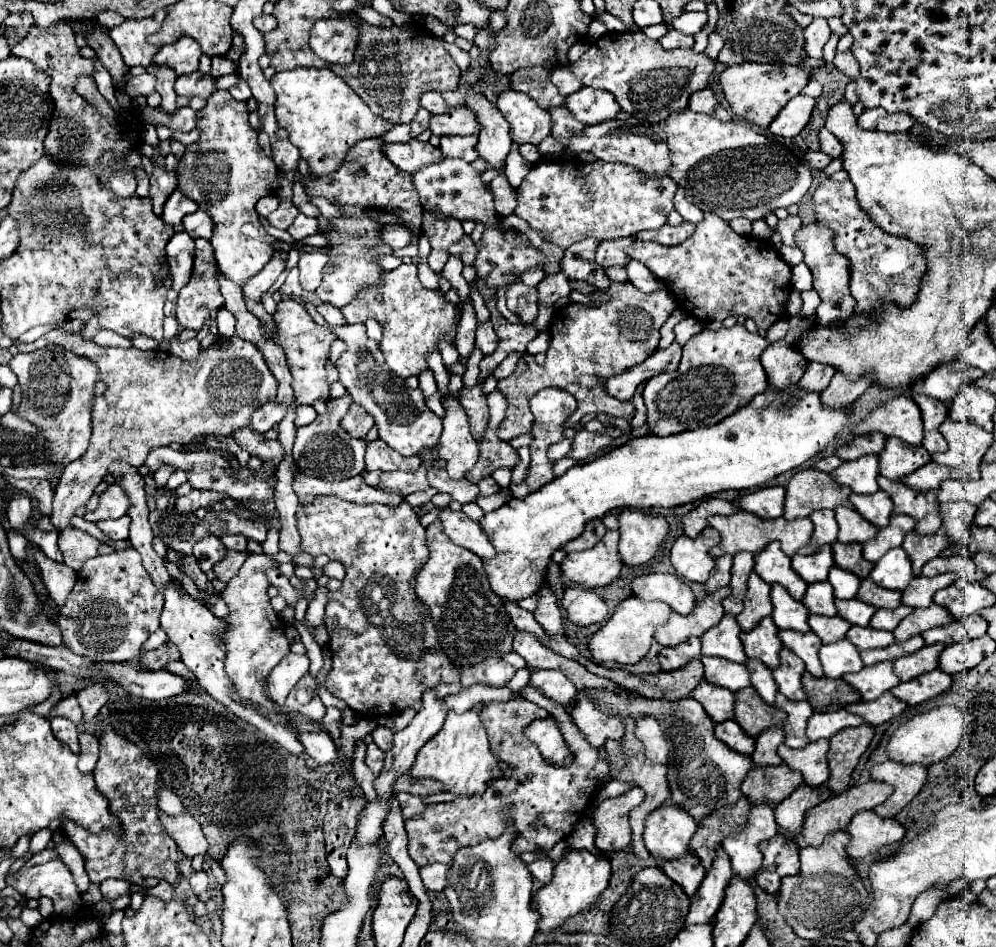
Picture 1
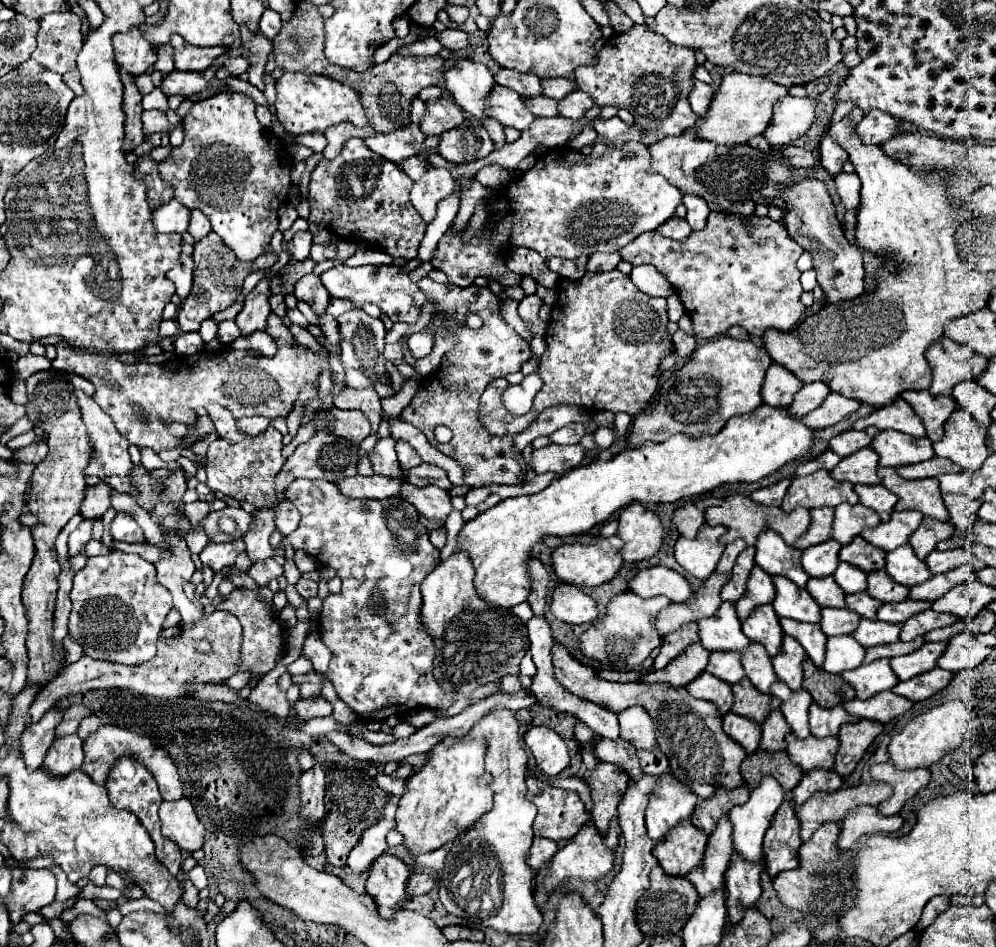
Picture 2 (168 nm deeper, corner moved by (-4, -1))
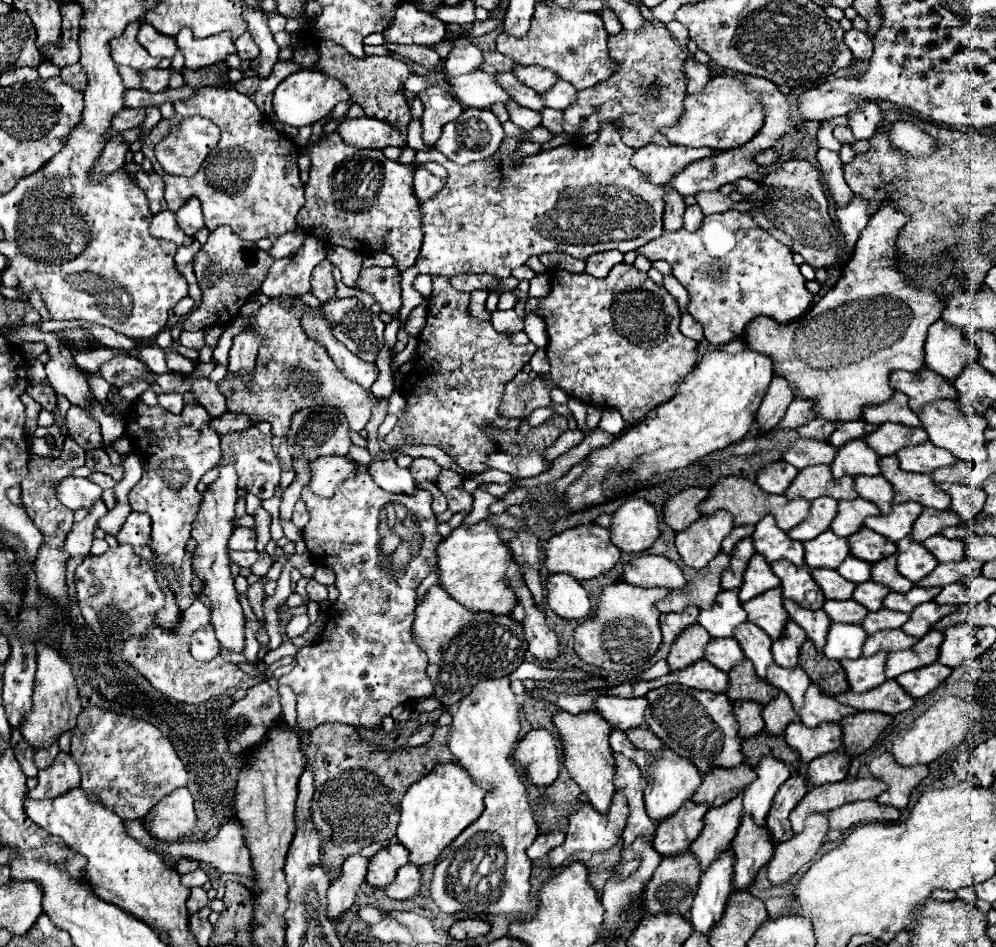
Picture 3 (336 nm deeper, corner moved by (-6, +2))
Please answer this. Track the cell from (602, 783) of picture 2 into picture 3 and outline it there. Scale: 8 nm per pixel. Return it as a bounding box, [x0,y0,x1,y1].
[552,711,616,813]

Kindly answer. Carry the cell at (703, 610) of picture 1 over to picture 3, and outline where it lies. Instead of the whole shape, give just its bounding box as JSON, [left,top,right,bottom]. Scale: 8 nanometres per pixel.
[658,551,730,613]

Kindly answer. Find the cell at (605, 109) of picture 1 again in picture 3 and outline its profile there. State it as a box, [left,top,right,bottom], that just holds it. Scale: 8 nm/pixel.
[542,79,576,111]

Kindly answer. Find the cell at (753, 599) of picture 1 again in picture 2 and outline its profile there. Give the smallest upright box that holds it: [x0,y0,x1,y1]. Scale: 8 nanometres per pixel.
[736,566,774,622]

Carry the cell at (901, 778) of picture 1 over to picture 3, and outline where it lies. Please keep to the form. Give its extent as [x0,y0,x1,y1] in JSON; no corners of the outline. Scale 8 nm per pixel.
[868,753,928,809]

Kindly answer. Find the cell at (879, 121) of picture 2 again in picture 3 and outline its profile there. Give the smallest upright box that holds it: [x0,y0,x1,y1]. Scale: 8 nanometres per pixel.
[848,101,882,139]

